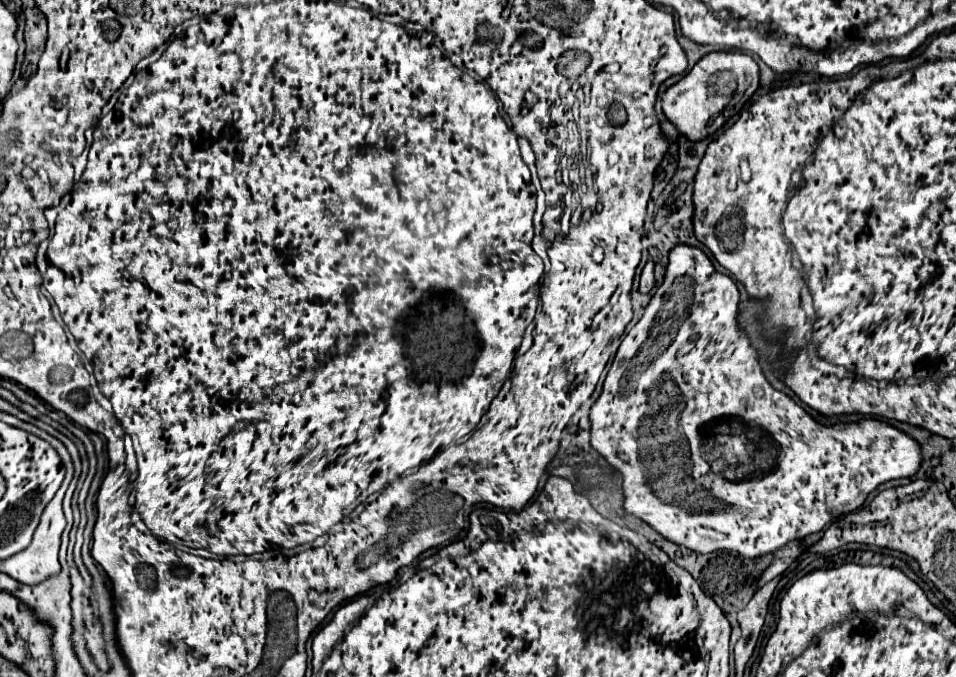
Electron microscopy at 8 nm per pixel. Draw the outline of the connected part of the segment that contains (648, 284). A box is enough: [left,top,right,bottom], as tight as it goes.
[640,260,656,294]

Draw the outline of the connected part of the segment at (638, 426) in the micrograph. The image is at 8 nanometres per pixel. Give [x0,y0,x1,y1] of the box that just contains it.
[592,246,920,558]

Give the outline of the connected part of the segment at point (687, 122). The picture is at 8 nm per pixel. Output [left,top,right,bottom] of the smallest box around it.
[662,52,760,142]

